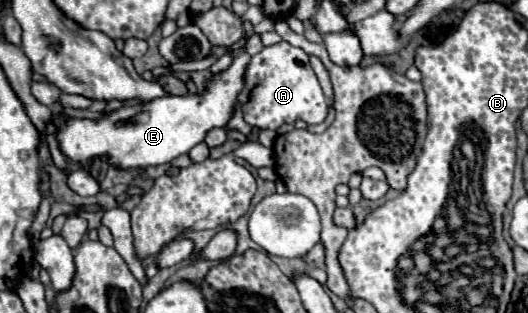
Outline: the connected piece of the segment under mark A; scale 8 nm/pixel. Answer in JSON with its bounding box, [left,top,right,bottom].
[237,41,329,129]

